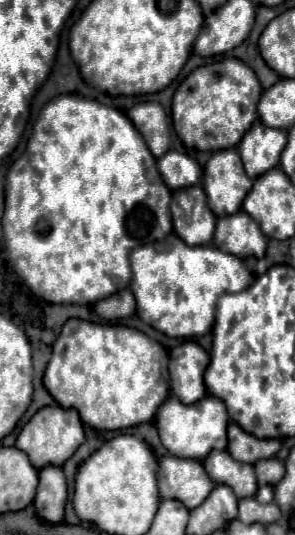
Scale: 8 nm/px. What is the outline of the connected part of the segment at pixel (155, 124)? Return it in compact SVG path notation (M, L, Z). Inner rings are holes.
M139 102L127 112L127 116L141 132L155 158L163 156L169 150L169 122L159 102Z

